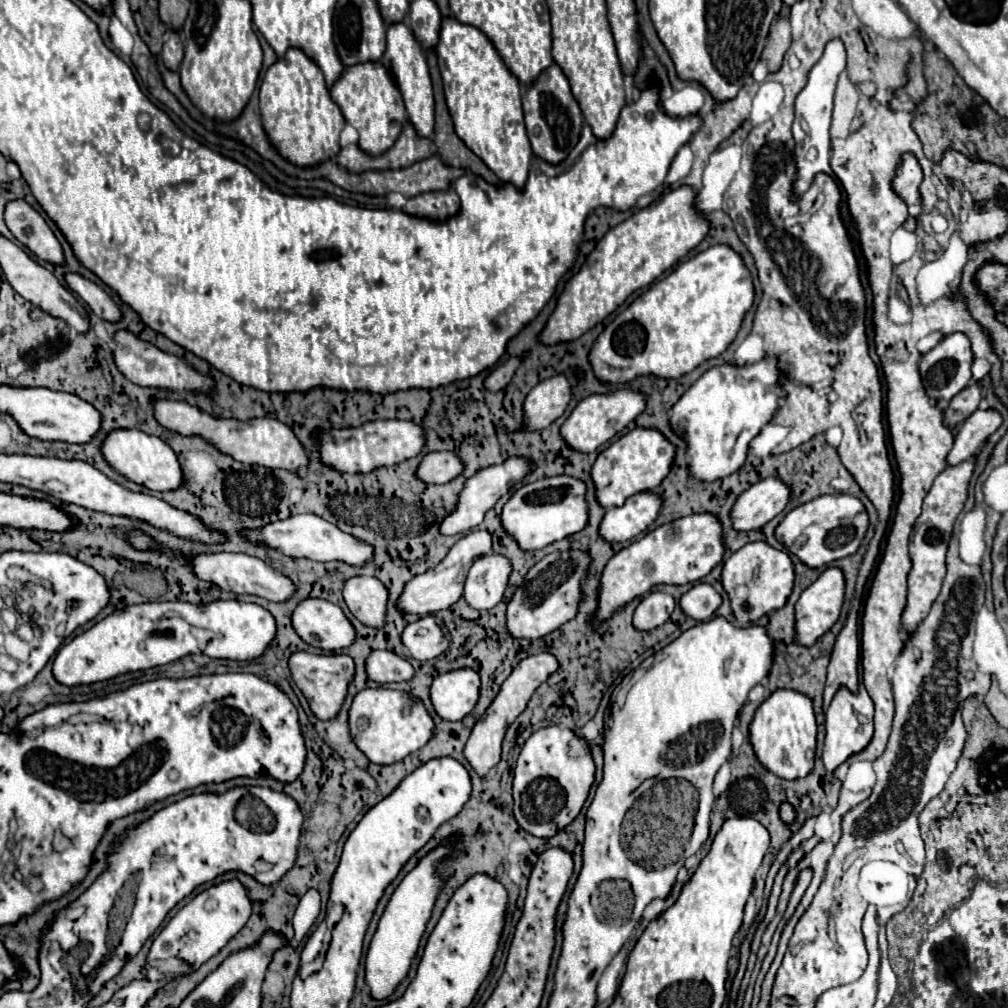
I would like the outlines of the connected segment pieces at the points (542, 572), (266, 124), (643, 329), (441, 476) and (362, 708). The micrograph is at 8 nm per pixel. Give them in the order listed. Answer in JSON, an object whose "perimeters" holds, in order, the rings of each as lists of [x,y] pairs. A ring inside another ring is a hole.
{"perimeters":[[[[581,550],[553,552],[537,562],[525,576],[523,586],[515,590],[513,598],[507,604],[507,632],[521,640],[543,638],[545,634],[557,630],[561,624],[571,620],[577,614],[577,604],[583,598],[579,586],[587,574],[589,556]]],[[[291,48],[285,58],[277,60],[267,70],[259,90],[259,104],[265,134],[287,162],[307,168],[337,156],[339,134],[345,126],[345,118],[331,100],[321,70],[301,50]]],[[[723,244],[711,246],[699,252],[697,256],[681,262],[667,278],[651,284],[647,292],[643,292],[637,300],[633,300],[627,306],[627,310],[617,314],[605,326],[605,330],[599,334],[599,338],[595,340],[589,352],[591,370],[601,384],[605,382],[625,384],[643,374],[667,378],[667,380],[679,378],[695,370],[705,360],[725,352],[725,348],[735,340],[741,320],[753,304],[753,296],[755,296],[753,280],[743,260],[729,246],[723,246]]],[[[429,452],[421,458],[415,476],[427,484],[447,484],[463,470],[457,454],[453,452]]],[[[367,688],[357,692],[349,708],[349,730],[357,748],[379,766],[403,760],[411,752],[423,748],[433,736],[433,718],[427,714],[421,700],[401,690]]]]}

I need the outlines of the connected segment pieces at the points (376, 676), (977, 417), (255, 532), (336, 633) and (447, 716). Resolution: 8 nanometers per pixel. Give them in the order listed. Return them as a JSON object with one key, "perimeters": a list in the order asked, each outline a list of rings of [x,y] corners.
{"perimeters":[[[[373,650],[365,660],[365,670],[369,680],[377,684],[405,682],[405,680],[411,680],[415,674],[413,666],[405,658],[389,650]]],[[[995,410],[973,412],[957,430],[951,452],[947,454],[947,464],[955,466],[973,458],[983,442],[1001,426],[1001,414]]],[[[315,514],[291,516],[285,520],[265,524],[261,528],[243,528],[241,536],[253,544],[259,544],[259,546],[265,546],[271,550],[279,550],[281,554],[291,556],[291,558],[309,558],[309,560],[321,560],[321,562],[341,560],[351,566],[361,566],[367,560],[371,560],[371,556],[373,556],[373,548],[369,544],[341,532],[335,524],[323,520]]],[[[305,598],[293,610],[293,630],[301,640],[323,650],[341,650],[355,642],[355,628],[337,604]]],[[[471,668],[441,674],[431,684],[431,704],[443,720],[463,720],[479,696],[479,674]]]]}

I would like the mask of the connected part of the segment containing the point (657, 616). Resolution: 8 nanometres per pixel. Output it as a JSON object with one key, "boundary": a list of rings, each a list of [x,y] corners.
{"boundary":[[[663,592],[647,594],[633,614],[633,626],[637,630],[653,630],[665,624],[675,608],[675,600]]]}

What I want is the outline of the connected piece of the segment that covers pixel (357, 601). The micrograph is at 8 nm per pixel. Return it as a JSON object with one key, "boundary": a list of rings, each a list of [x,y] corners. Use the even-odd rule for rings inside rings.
{"boundary":[[[353,576],[343,586],[343,600],[351,614],[365,626],[383,626],[387,588],[369,576]]]}

